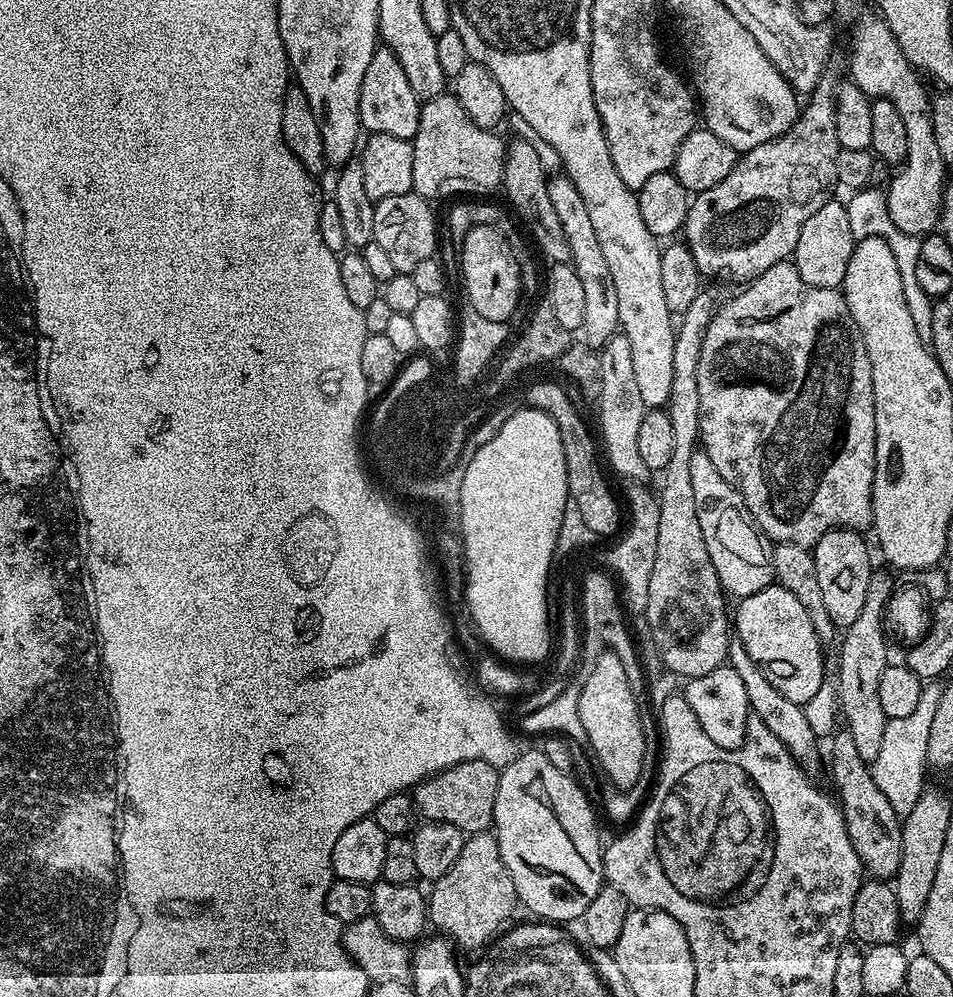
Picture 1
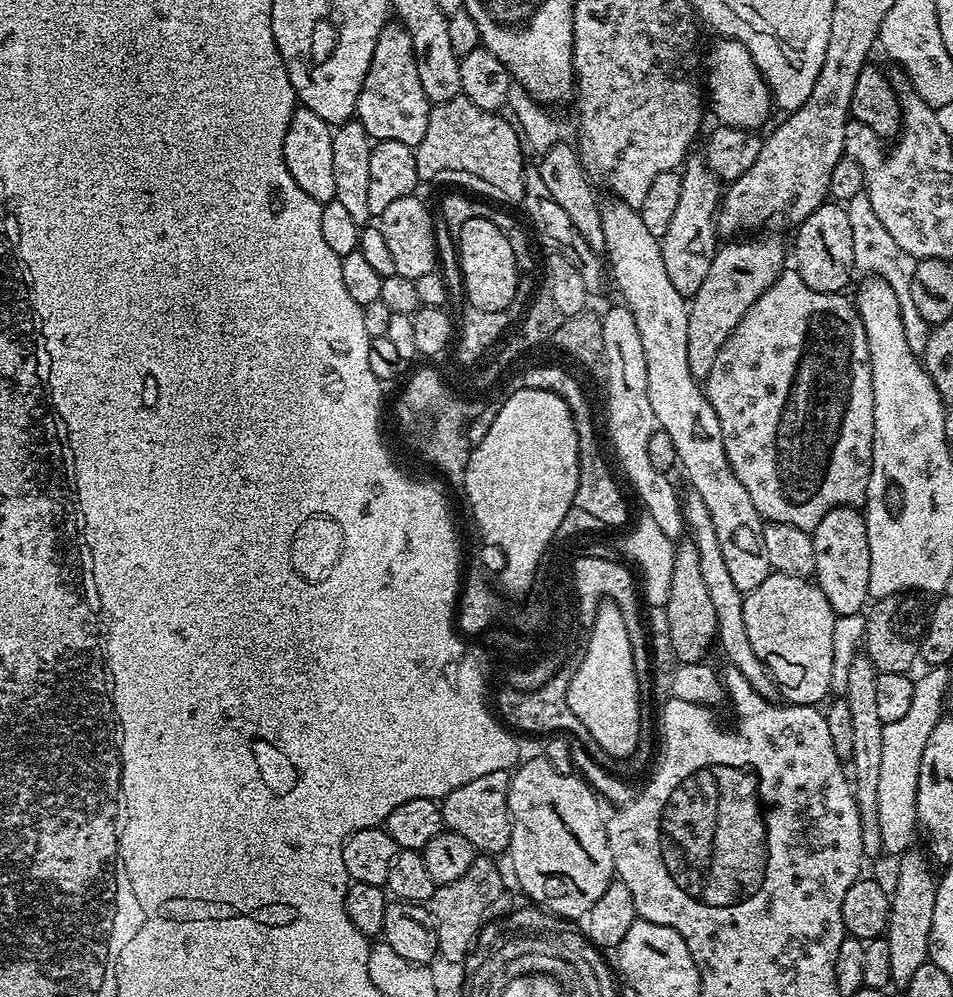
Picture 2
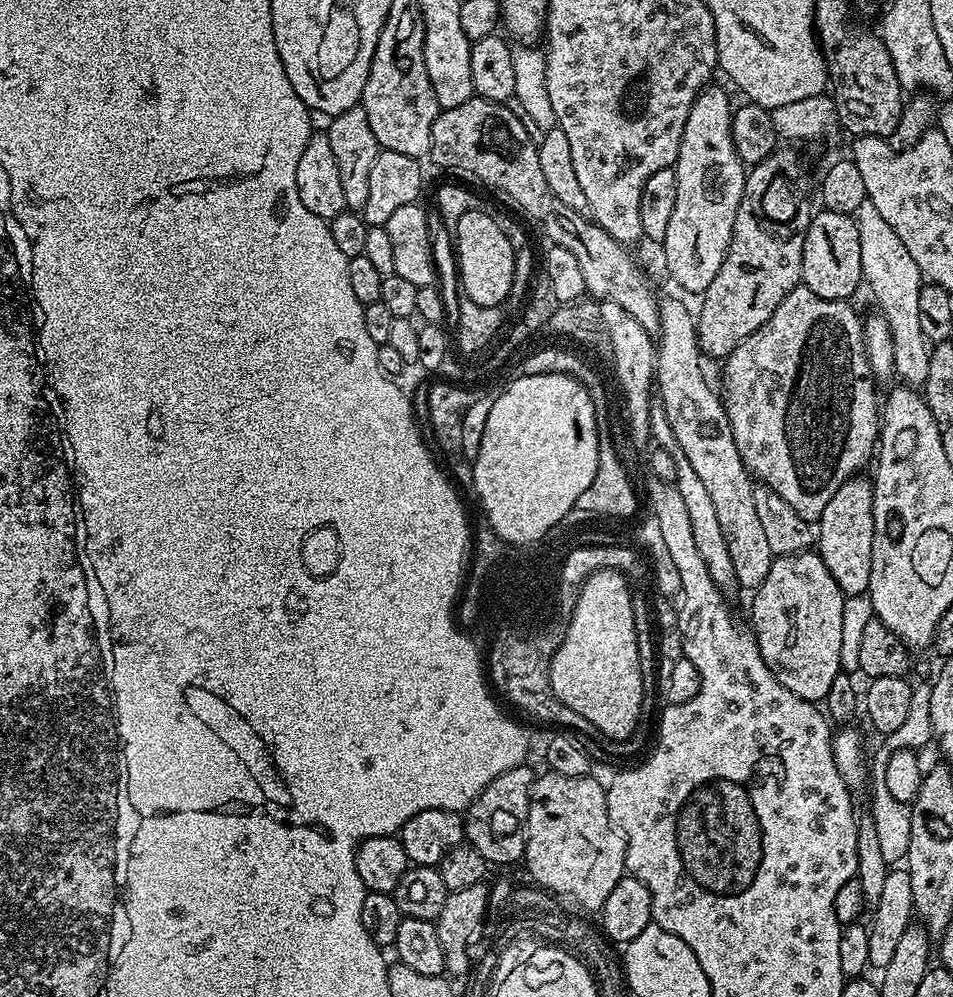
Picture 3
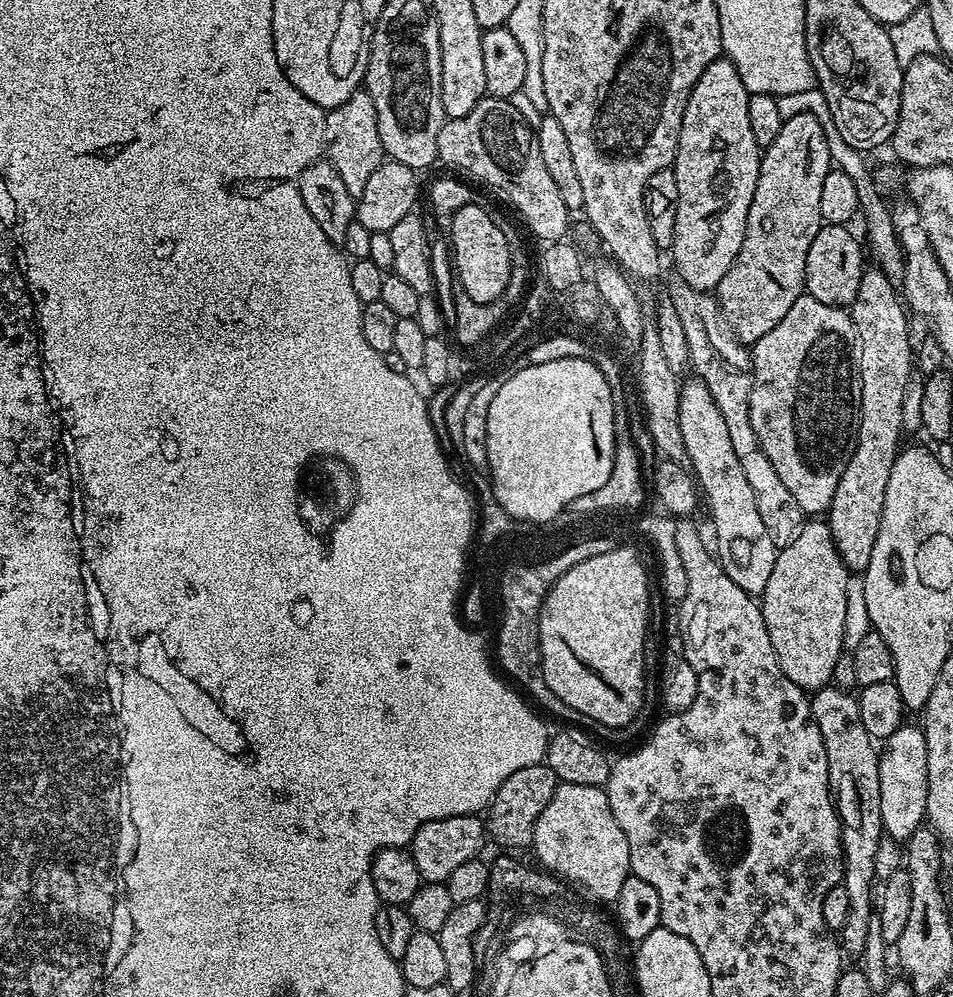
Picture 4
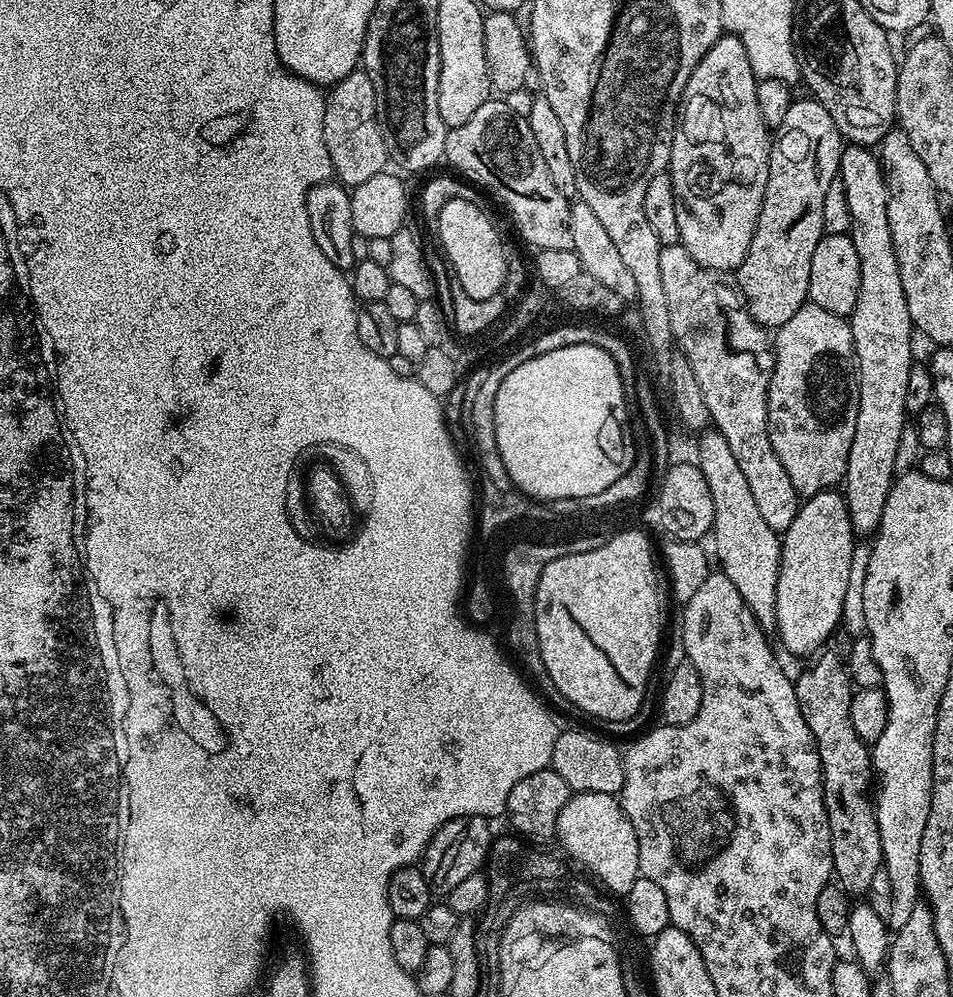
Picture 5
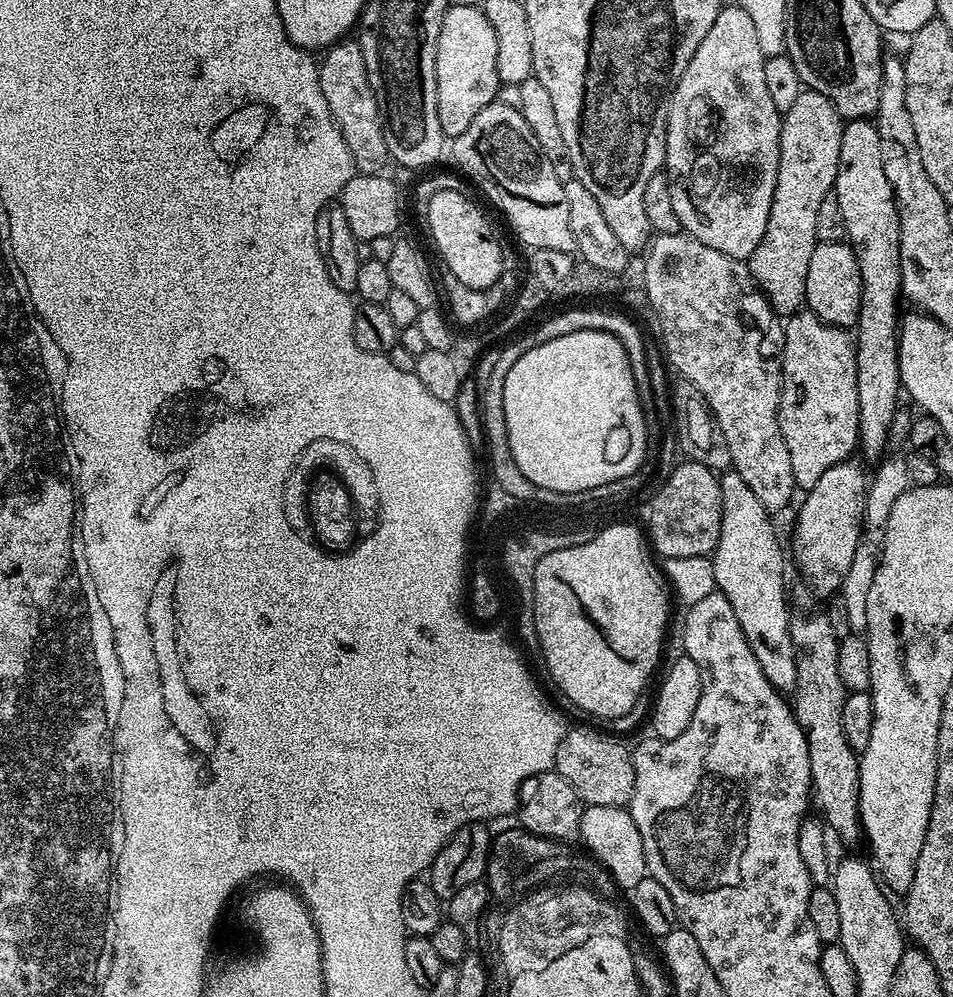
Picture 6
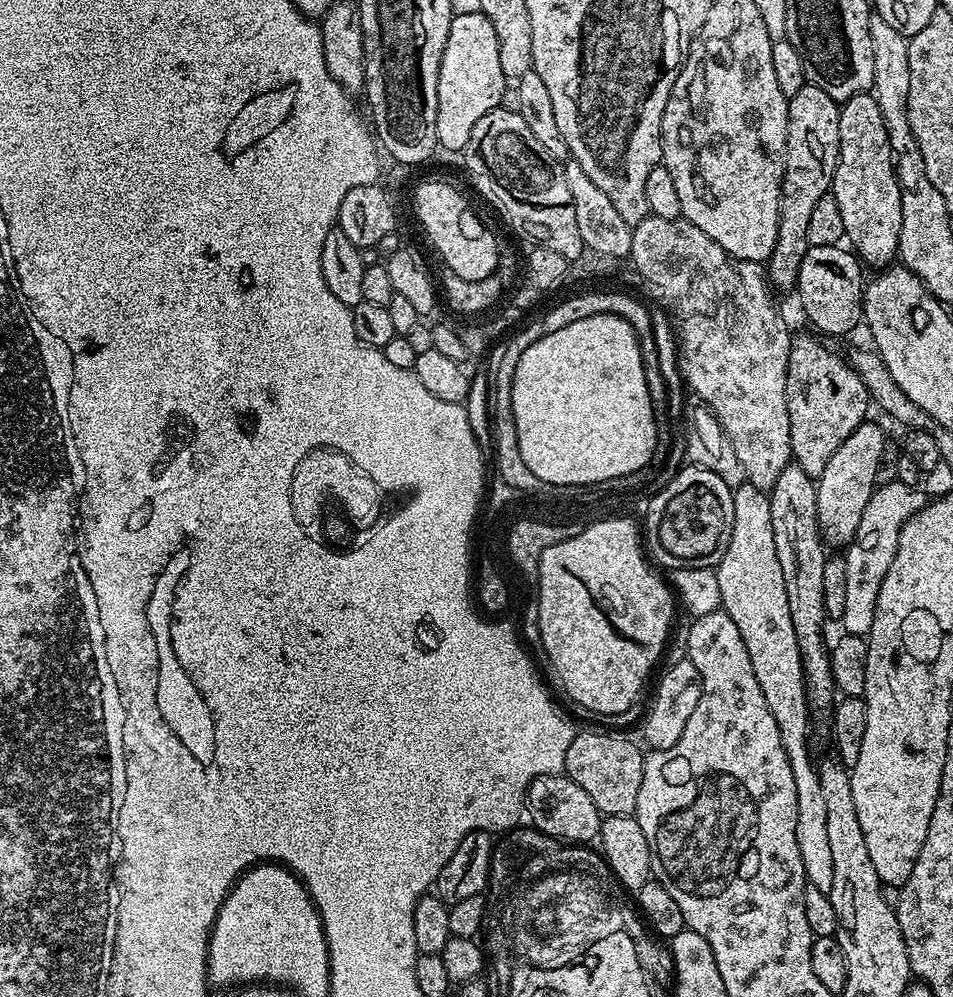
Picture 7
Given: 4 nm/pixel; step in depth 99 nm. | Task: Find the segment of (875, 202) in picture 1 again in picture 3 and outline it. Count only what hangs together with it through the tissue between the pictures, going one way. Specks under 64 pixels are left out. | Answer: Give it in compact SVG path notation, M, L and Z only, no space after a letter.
M864 200L862 206L854 213L854 219L858 226L858 246L862 246L862 280L872 291L872 296L876 299L879 311L886 318L890 326L890 336L894 342L894 372L898 377L901 376L903 383L907 387L916 390L926 382L926 374L930 374L930 345L927 338L922 334L922 325L920 323L920 311L918 310L918 294L922 283L922 273L918 262L910 258L910 250L902 246L902 238L894 234L894 230L886 218L882 218L881 212L874 207L874 202Z

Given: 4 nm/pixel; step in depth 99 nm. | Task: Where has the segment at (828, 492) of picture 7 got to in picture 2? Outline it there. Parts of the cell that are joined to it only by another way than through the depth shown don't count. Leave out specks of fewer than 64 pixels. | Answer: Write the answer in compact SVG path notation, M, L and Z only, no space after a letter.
M769 571L766 582L746 593L743 617L746 618L746 635L754 646L754 654L762 658L768 673L778 685L778 692L789 704L819 705L824 695L832 692L830 670L834 666L834 622L837 614L830 606L819 584L802 576L791 576Z

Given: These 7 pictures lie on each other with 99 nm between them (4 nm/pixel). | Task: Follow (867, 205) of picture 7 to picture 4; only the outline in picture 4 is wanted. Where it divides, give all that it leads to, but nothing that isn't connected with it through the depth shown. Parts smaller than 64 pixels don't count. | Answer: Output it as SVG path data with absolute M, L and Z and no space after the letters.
M865 267L858 294L850 305L858 345L856 367L860 374L860 417L856 445L850 462L846 462L846 470L842 470L842 478L838 478L838 490L834 490L834 498L826 513L826 523L830 526L830 534L842 562L852 574L863 574L870 566L870 554L874 554L874 542L882 522L882 506L886 502L886 482L890 482L890 470L902 447L902 394L906 394L906 382L914 372L914 340L912 344L908 318L904 314L906 306L897 285L895 288L892 284L895 283L879 267Z

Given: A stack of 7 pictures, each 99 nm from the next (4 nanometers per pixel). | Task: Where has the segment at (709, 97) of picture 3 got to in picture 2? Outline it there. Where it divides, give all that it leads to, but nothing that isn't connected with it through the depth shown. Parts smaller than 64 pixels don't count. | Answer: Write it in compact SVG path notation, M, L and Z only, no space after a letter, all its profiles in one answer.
M689 155L682 168L682 195L678 198L676 214L670 221L670 230L666 230L660 240L662 262L666 266L666 274L670 274L670 283L678 294L686 298L691 298L698 286L702 286L706 274L710 274L710 262L716 256L718 247L714 217L720 207L721 195L721 181L709 170L705 157Z

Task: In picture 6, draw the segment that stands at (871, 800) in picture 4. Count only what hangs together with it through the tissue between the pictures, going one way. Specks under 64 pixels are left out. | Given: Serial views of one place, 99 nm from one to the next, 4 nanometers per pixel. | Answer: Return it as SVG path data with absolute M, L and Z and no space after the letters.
M793 607L788 621L798 662L794 711L797 722L806 734L810 750L811 799L815 807L816 804L820 807L819 815L826 821L831 835L852 844L862 836L860 758L850 746L850 742L846 742L846 734L842 731L842 706L846 702L848 692L838 674L838 646L841 639L835 636L824 610L815 612L812 608Z

